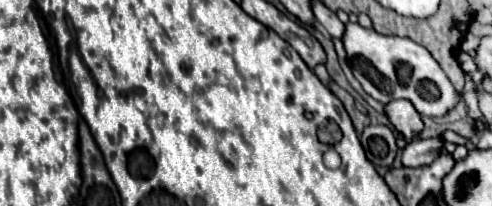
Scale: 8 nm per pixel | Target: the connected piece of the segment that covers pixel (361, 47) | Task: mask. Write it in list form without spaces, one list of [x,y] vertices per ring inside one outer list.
[[[348,22],[342,42],[354,78],[362,84],[366,94],[370,94],[374,100],[382,104],[404,98],[410,100],[422,116],[440,118],[446,116],[452,108],[456,108],[456,104],[462,98],[462,94],[454,90],[444,70],[432,58],[432,54],[424,46],[412,42],[410,38],[384,36],[376,30],[366,30],[360,24]]]

